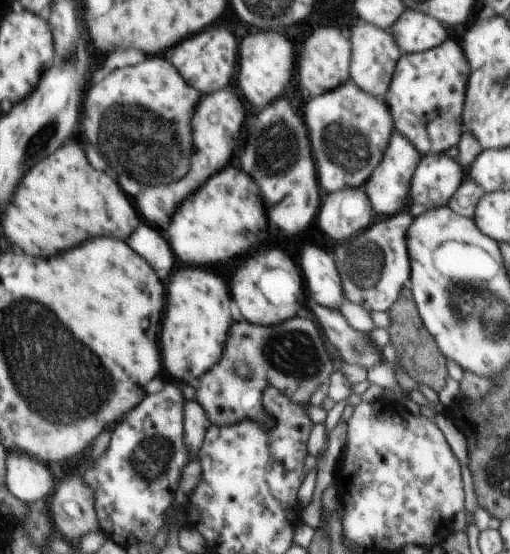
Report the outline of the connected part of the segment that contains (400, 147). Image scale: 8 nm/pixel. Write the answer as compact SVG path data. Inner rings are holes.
M397 131L391 134L389 146L383 154L383 160L379 162L379 166L375 168L371 178L363 186L375 214L391 216L391 214L396 215L401 210L407 210L411 207L412 201L409 197L409 188L411 188L411 178L415 174L417 164L421 162L421 157L422 155L416 152L415 146L402 134Z

